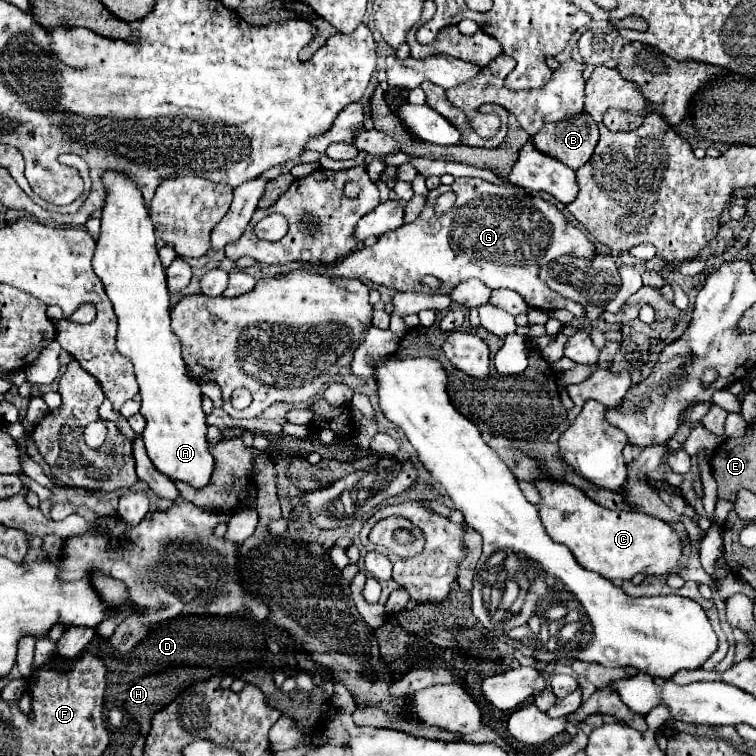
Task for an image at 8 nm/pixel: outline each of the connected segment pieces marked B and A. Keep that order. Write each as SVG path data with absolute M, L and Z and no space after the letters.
M582 111L562 121L546 123L532 137L532 143L540 153L562 161L576 171L594 153L598 143L598 125L586 111Z
M106 169L102 173L102 183L106 189L106 201L102 207L102 229L96 241L92 267L94 273L100 277L100 281L104 283L106 293L114 305L114 313L118 317L116 347L124 357L128 357L134 363L136 379L140 385L140 397L142 397L140 413L146 417L146 427L142 433L146 451L150 461L160 473L164 473L172 481L184 481L194 489L202 489L210 483L210 477L214 473L214 457L208 451L208 443L206 443L208 427L206 427L206 415L202 411L200 383L188 377L180 353L180 339L174 337L170 329L170 295L166 287L166 273L158 259L154 225L150 221L142 193L132 179L128 179L124 173L116 169Z

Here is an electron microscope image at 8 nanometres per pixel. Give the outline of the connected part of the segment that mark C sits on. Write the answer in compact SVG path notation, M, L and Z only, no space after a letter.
M536 477L534 487L542 497L536 507L544 529L556 543L566 545L584 569L596 571L612 581L632 579L638 573L650 577L676 571L680 561L680 537L662 519L638 511L604 509L578 487L546 477Z

